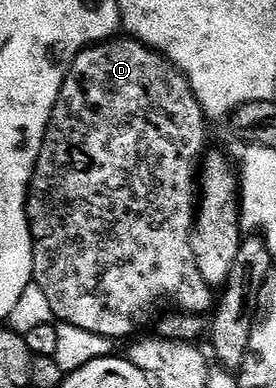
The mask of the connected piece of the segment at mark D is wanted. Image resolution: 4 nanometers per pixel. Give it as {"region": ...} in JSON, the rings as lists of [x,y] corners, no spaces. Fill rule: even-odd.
{"region":[[[115,36],[105,44],[95,44],[75,56],[58,93],[54,111],[50,113],[44,144],[34,165],[34,175],[30,177],[30,188],[26,191],[26,219],[34,241],[32,282],[48,296],[48,304],[54,308],[54,318],[59,323],[75,326],[84,332],[92,332],[101,338],[129,339],[131,337],[129,334],[137,326],[146,326],[153,320],[162,298],[174,306],[179,306],[182,309],[179,311],[190,316],[203,316],[202,314],[206,313],[209,315],[215,309],[215,295],[210,295],[213,294],[211,287],[207,286],[206,281],[200,276],[200,268],[196,268],[192,241],[196,217],[196,175],[200,170],[200,159],[207,149],[206,125],[208,125],[206,114],[196,100],[186,77],[163,54],[150,49],[149,46],[143,46],[138,39]],[[158,214],[162,214],[162,231],[159,234]]]}

